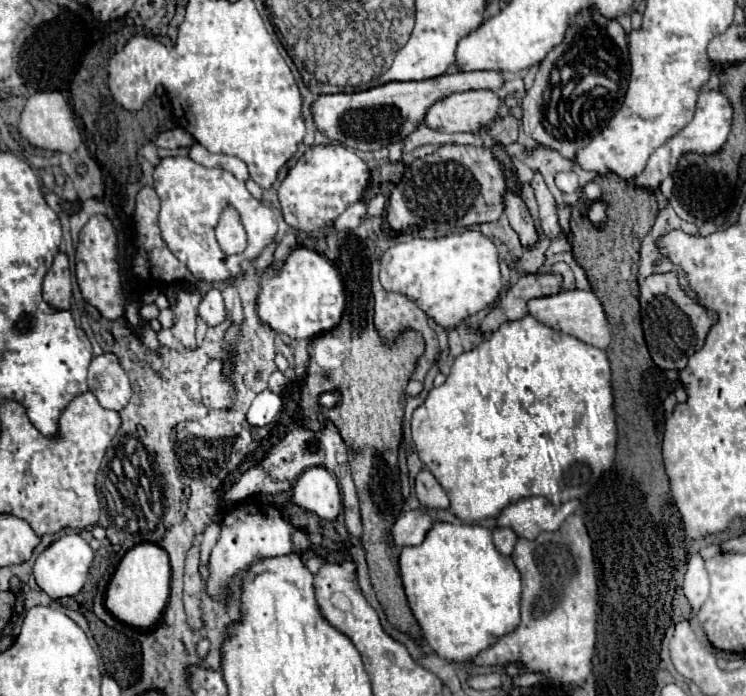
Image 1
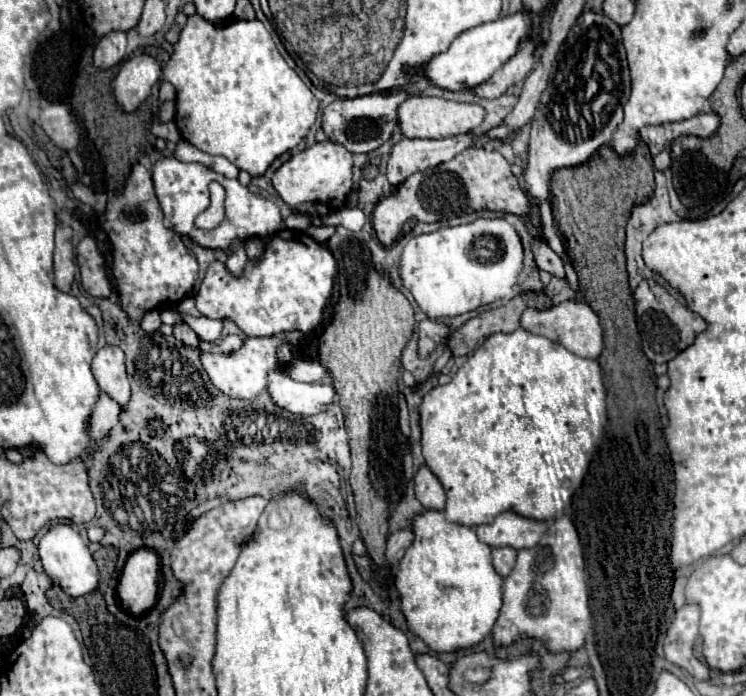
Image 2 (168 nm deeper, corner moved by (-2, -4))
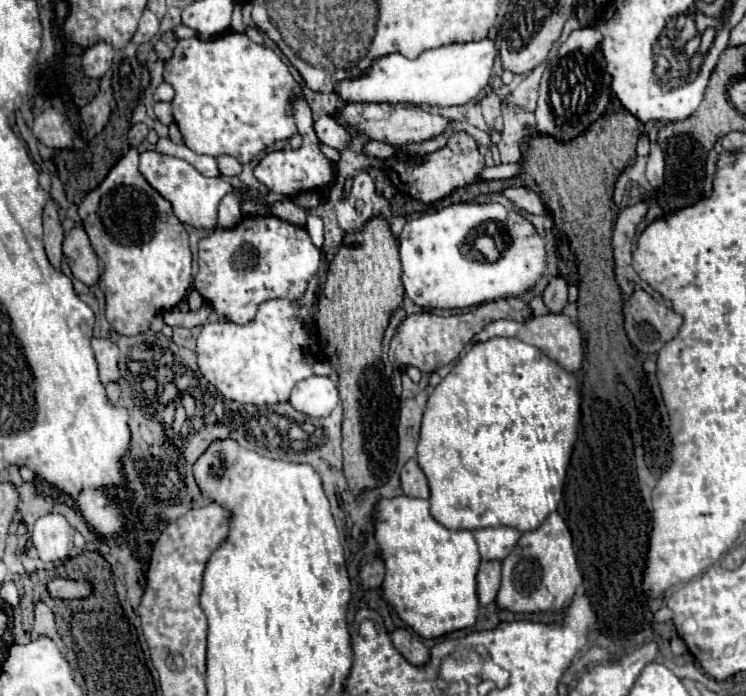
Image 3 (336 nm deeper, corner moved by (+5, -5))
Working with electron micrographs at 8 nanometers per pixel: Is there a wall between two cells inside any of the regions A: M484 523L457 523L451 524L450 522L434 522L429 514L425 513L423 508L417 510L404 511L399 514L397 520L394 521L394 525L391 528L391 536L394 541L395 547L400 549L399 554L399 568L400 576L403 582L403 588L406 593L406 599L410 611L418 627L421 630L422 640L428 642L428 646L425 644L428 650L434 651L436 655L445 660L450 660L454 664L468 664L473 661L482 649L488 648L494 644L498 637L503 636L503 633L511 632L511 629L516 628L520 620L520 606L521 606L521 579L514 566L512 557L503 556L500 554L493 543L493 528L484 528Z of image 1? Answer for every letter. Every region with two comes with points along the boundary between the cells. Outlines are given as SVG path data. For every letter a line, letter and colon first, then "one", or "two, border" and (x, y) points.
A: two, border (433, 521), (420, 543), (400, 549)

